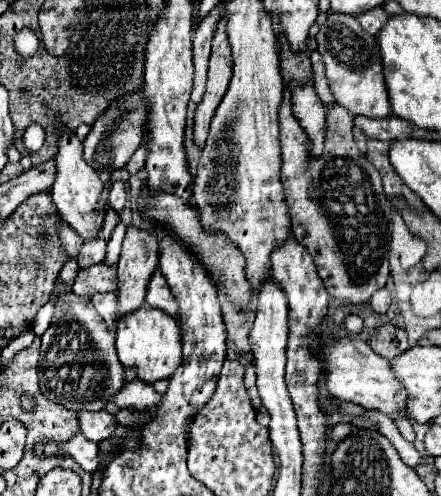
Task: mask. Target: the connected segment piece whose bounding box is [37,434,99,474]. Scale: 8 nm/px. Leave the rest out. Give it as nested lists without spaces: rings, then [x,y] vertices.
[[[77,434],[67,444],[45,444],[37,448],[39,456],[71,456],[77,460],[81,468],[85,468],[89,474],[95,474],[99,468],[99,456],[97,456],[97,444],[91,444],[85,436]]]

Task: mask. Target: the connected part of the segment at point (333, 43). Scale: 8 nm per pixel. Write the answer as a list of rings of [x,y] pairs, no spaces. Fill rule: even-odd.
[[[333,14],[331,18],[327,20],[325,26],[319,28],[317,46],[319,46],[319,54],[323,56],[329,88],[337,104],[357,116],[367,116],[367,118],[391,116],[393,110],[387,96],[383,62],[381,62],[381,52],[375,36],[365,32],[355,16]]]

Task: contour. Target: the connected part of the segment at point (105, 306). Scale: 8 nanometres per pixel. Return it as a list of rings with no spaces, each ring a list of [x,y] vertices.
[[[105,292],[105,294],[95,294],[93,298],[95,310],[105,318],[105,322],[111,326],[111,332],[116,332],[115,322],[111,320],[111,312],[115,310],[115,292]]]

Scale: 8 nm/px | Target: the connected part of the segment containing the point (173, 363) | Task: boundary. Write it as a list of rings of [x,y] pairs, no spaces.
[[[147,306],[117,322],[115,346],[121,364],[125,368],[135,368],[135,380],[141,380],[145,384],[155,384],[157,380],[169,380],[183,362],[181,330],[177,320],[167,316],[165,312],[151,310]]]

